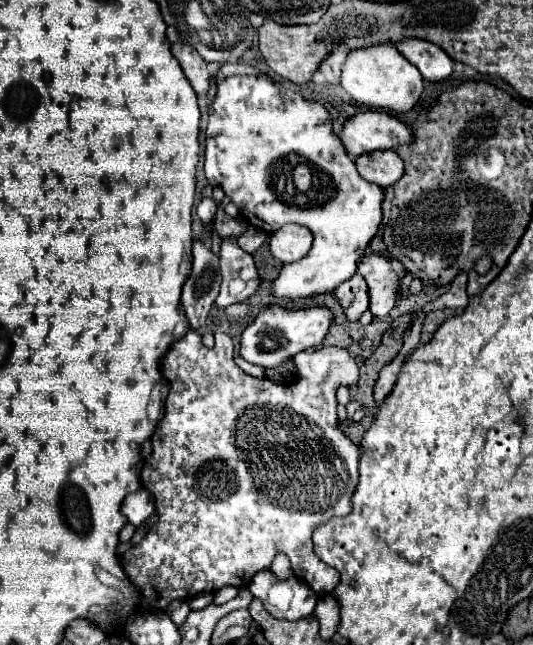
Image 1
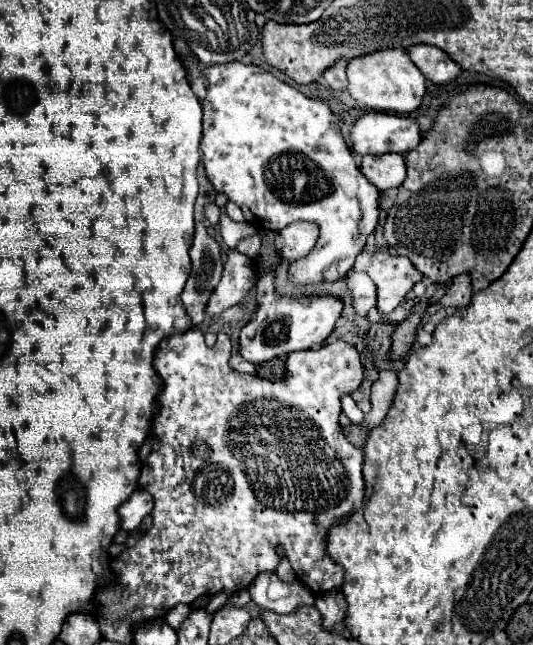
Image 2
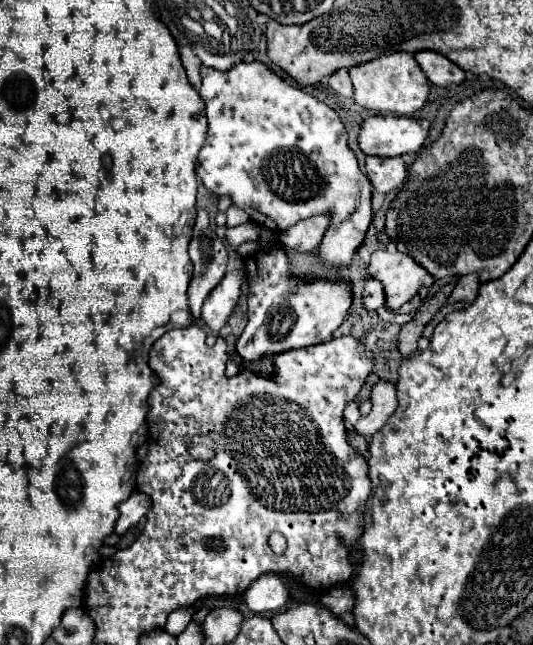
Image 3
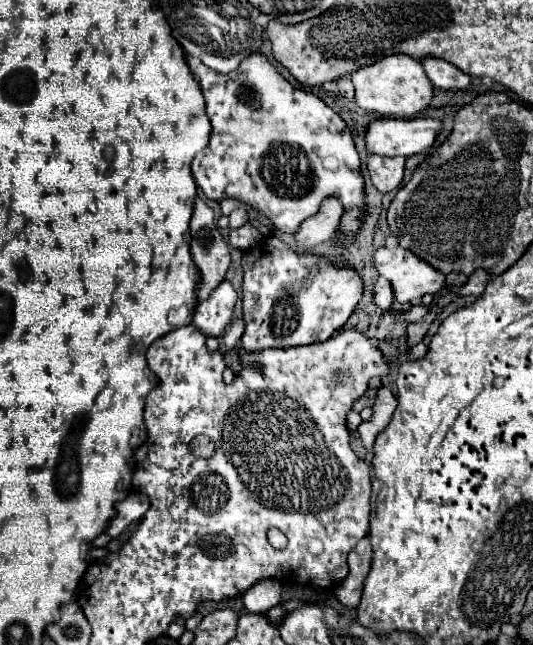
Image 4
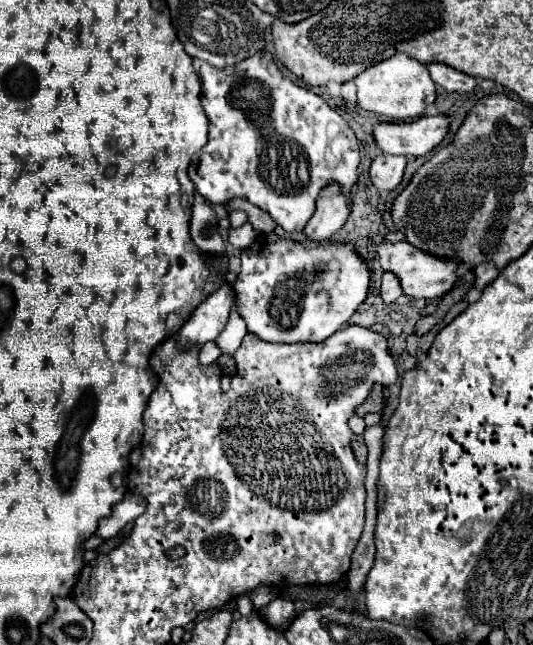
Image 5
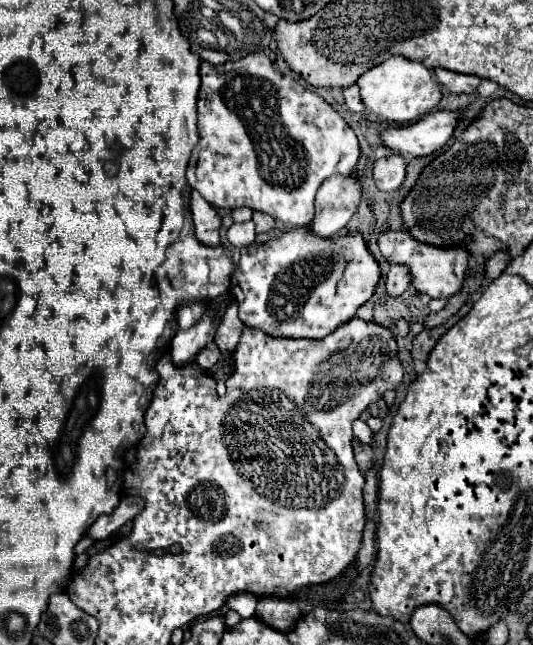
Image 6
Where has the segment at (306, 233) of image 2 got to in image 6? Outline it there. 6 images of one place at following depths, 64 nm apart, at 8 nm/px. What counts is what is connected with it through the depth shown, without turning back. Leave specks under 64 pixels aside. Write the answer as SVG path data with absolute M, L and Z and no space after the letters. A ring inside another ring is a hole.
M330 176L316 194L316 214L310 230L316 236L332 238L354 216L360 204L360 186L352 176Z

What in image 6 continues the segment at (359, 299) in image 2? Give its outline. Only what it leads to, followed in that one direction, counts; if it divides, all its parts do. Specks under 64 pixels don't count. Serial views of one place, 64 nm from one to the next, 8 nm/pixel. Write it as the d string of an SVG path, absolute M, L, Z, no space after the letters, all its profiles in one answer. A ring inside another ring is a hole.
M390 266L388 276L386 276L386 292L392 298L402 296L402 292L408 288L410 284L410 276L406 272L404 266Z

